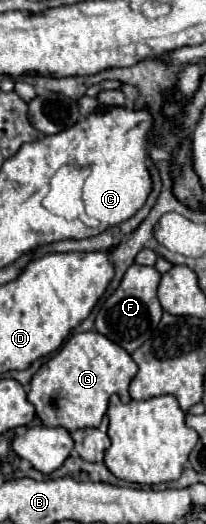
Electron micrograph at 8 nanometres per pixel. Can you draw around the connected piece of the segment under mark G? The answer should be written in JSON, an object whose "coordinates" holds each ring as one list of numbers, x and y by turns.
{"coordinates":[[89,330,73,334,55,356,49,358,33,376,27,398,33,402,37,416,45,426,63,426,69,432,77,428,97,428,107,412,109,396,119,394,129,402,129,384,137,374,131,354,107,336]]}

